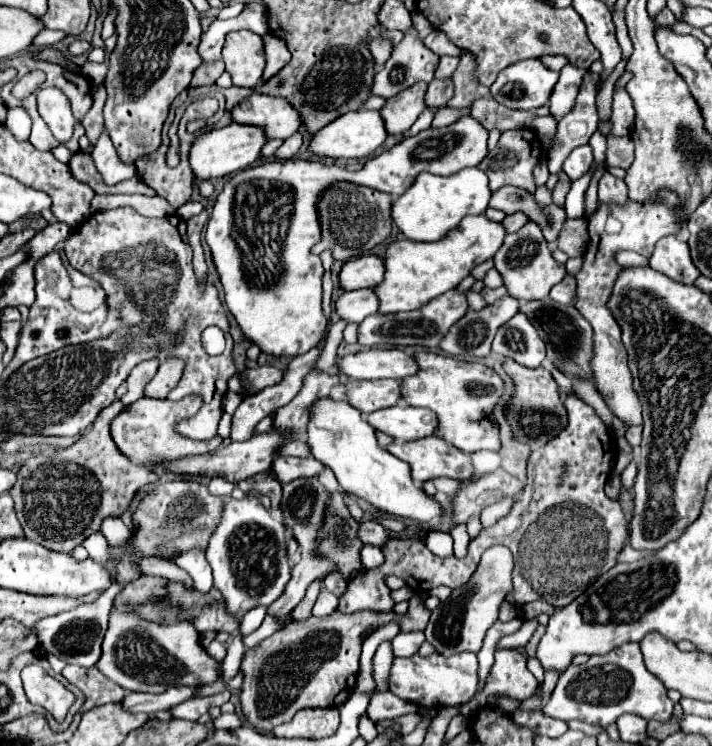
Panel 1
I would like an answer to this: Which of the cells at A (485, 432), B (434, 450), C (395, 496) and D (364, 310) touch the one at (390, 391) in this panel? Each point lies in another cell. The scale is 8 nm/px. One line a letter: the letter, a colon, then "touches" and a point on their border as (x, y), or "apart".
A: touches (400, 392)
B: apart
C: touches (354, 407)
D: apart

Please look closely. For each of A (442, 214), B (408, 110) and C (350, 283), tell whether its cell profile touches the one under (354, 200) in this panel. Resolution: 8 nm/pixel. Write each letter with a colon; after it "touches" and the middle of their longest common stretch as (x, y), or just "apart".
A: touches (390, 211)
B: apart
C: touches (354, 257)

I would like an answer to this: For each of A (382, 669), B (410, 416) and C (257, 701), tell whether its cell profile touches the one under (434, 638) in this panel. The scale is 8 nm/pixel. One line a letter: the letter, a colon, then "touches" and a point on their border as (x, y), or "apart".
A: apart
B: apart
C: touches (427, 620)

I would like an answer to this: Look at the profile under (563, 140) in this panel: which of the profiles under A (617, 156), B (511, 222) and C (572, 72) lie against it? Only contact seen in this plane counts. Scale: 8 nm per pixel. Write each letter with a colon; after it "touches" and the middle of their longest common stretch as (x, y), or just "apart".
A: apart
B: apart
C: touches (574, 99)

